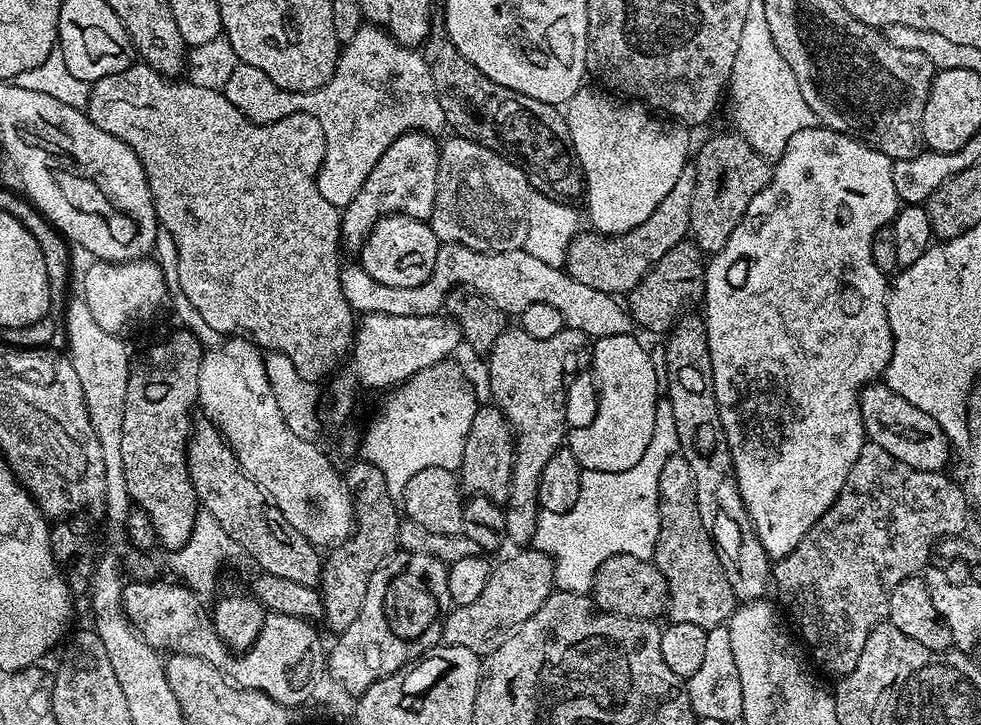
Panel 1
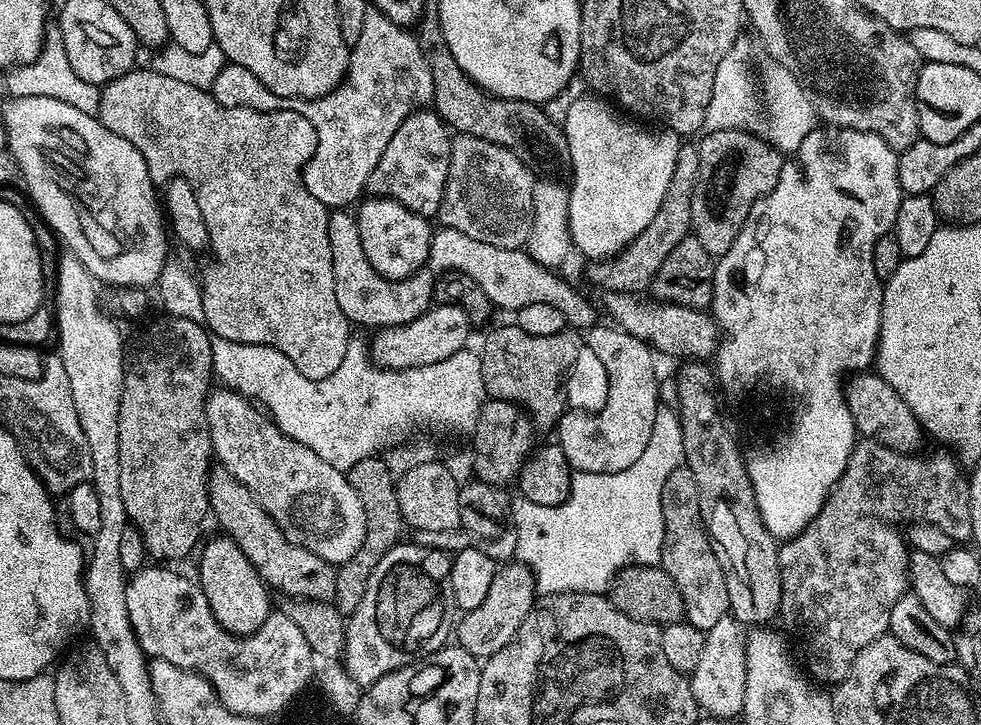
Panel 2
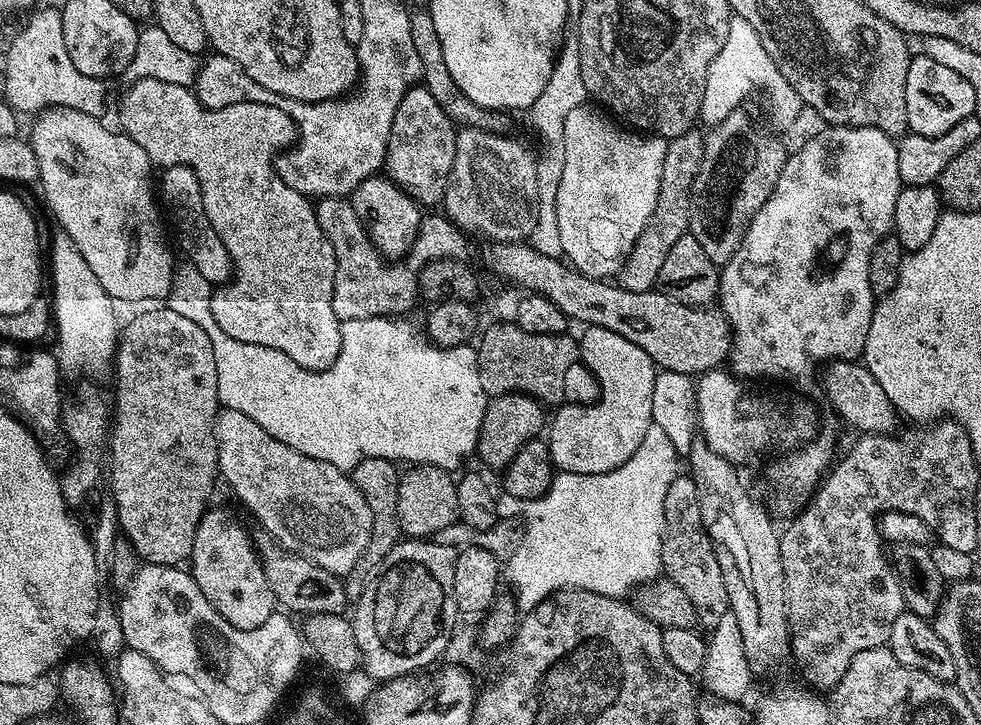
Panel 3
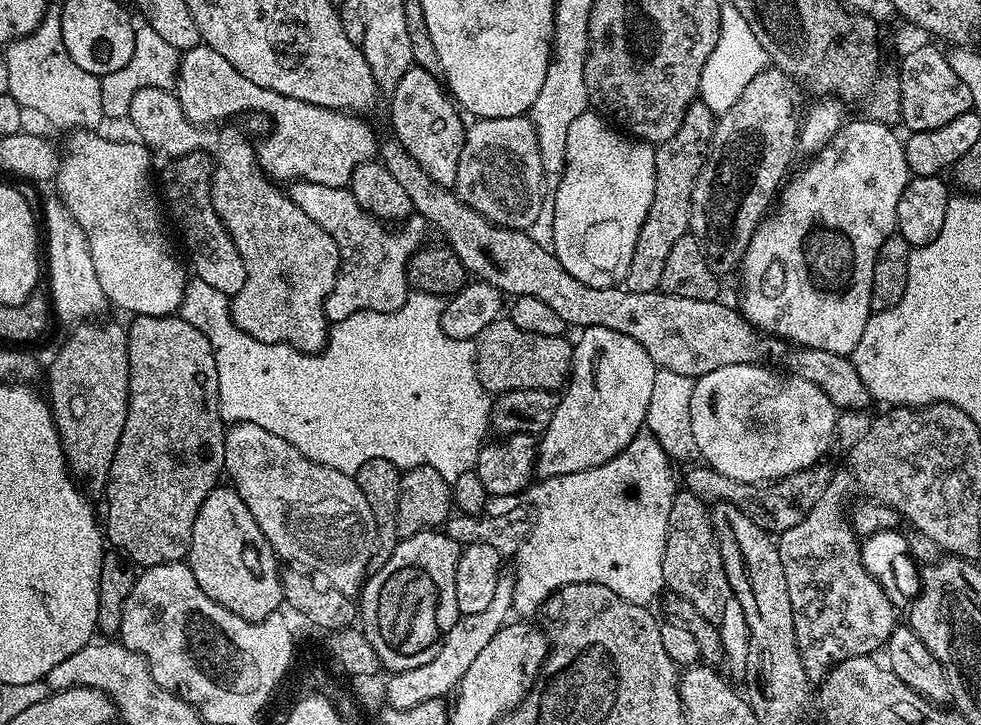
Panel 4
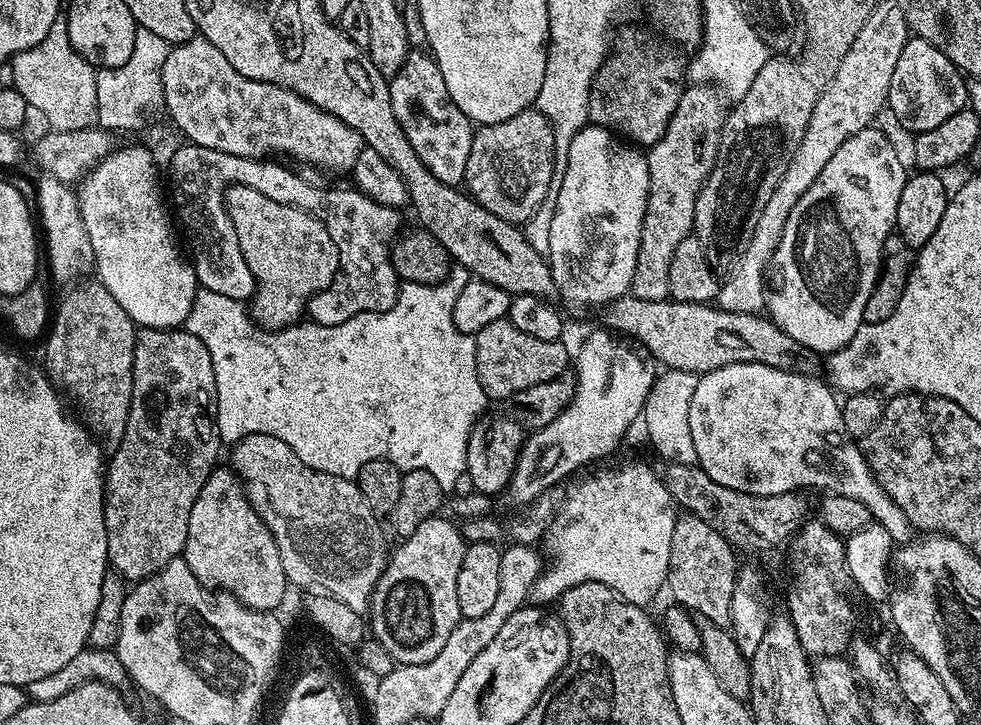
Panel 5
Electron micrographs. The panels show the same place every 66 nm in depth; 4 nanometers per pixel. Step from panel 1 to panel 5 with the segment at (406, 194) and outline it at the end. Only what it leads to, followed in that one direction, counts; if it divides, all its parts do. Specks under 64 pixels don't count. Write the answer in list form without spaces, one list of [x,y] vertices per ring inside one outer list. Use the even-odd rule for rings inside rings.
[[[409,51],[402,70],[389,79],[388,89],[394,118],[398,118],[402,134],[410,138],[410,146],[414,146],[414,154],[418,154],[422,166],[426,166],[438,182],[463,185],[474,125],[466,114],[462,114],[462,110],[458,110],[454,98],[450,98],[446,78],[442,78],[442,70],[438,70],[435,60],[427,51]]]

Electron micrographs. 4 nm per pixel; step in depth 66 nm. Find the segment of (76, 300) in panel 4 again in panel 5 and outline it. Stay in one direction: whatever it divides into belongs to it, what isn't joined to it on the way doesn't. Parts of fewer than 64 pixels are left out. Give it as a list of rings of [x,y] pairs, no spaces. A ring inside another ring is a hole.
[[[47,174],[39,178],[41,180],[36,184],[34,208],[38,213],[38,224],[42,229],[43,239],[44,236],[48,239],[46,264],[48,260],[49,266],[52,267],[53,278],[61,280],[64,286],[68,286],[79,281],[87,273],[84,271],[87,268],[89,271],[95,265],[96,255],[90,246],[90,234],[86,234],[86,222],[82,222],[80,198],[74,191],[73,185],[63,184],[58,178]]]

